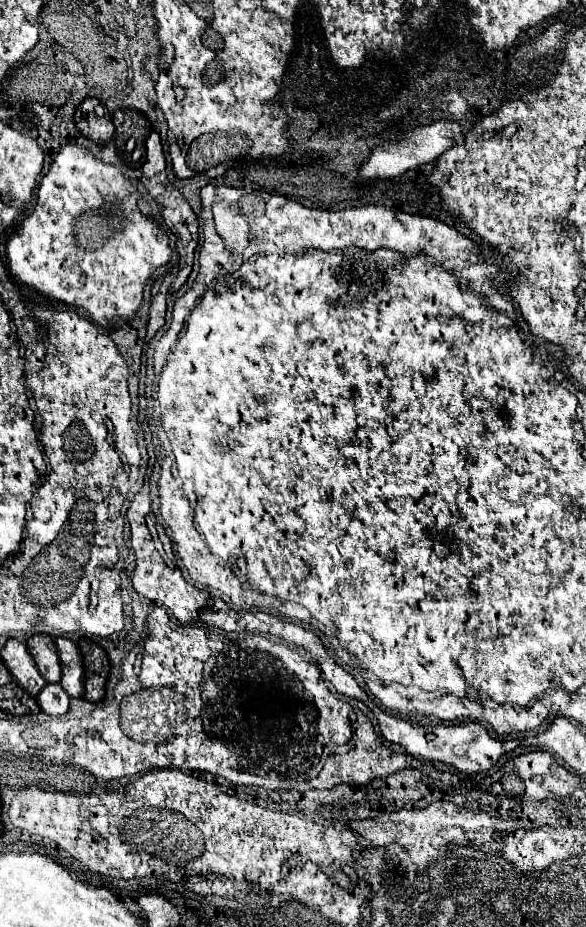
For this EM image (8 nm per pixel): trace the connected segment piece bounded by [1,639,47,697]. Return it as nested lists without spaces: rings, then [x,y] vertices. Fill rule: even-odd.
[[[9,639],[1,651],[1,659],[5,661],[11,675],[23,685],[25,691],[29,691],[33,697],[41,693],[41,689],[47,685],[47,681],[37,671],[37,665],[23,641]]]

